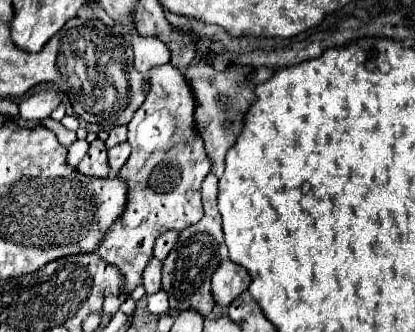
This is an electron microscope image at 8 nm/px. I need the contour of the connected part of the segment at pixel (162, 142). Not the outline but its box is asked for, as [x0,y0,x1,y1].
[97,64,211,294]

